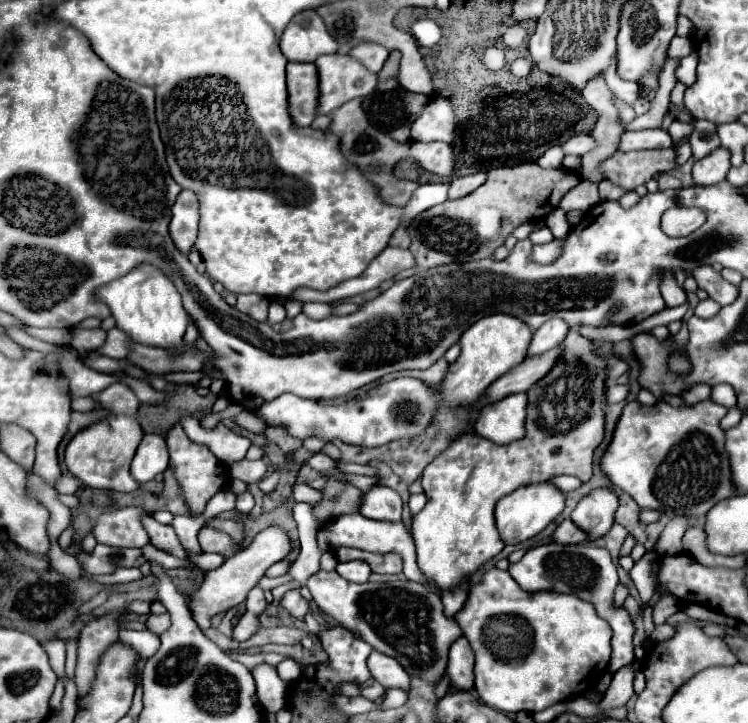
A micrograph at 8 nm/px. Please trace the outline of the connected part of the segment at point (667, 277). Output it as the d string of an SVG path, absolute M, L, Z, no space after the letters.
M664 273L660 281L660 291L668 308L678 307L686 303L686 291L676 283L672 273Z

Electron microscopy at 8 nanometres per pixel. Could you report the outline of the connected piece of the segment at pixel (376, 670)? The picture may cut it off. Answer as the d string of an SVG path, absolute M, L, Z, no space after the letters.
M372 651L368 657L368 669L372 677L380 681L384 687L402 687L406 691L410 687L410 675L404 671L404 667L398 661L394 661L388 655Z

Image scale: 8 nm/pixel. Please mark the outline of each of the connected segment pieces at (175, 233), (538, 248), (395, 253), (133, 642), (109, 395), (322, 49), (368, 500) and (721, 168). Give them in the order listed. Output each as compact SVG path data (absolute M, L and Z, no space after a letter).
M182 191L172 207L170 237L178 251L188 255L198 237L198 197L192 191Z
M554 239L546 245L534 245L532 249L532 261L536 263L542 263L542 265L548 265L550 261L556 261L558 253L560 253L560 239Z
M386 247L370 265L368 269L350 281L344 281L342 285L336 285L328 291L314 291L314 289L298 289L290 299L296 301L316 301L316 303L338 303L348 297L354 297L358 293L366 293L370 289L376 289L380 283L390 281L394 275L398 275L404 269L416 267L416 261L408 249L398 247Z
M142 629L142 631L120 631L120 643L128 645L130 649L134 649L134 653L140 659L148 659L152 657L158 647L160 647L160 639L156 633Z
M114 383L102 393L92 395L92 399L96 399L100 405L116 405L116 415L110 415L108 419L86 427L68 443L66 467L76 479L80 477L80 481L86 483L86 487L122 493L133 492L139 488L140 484L132 477L130 464L144 435L138 425L138 415L136 415L140 401L134 395L134 391L124 383Z
M312 9L298 13L288 23L280 47L290 61L298 63L312 63L320 55L338 51L338 43L330 37L322 17Z
M374 485L364 493L360 515L378 521L400 521L402 517L402 499L400 495L384 485Z
M718 147L712 153L708 153L706 157L702 157L700 161L694 163L692 175L694 175L696 185L708 187L708 185L716 185L718 181L726 179L730 167L732 167L730 151L724 149L724 147Z

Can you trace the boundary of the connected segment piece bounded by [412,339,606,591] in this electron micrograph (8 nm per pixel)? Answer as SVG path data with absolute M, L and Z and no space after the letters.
M564 339L564 355L558 359L558 363L554 365L554 369L544 377L540 379L534 389L528 391L528 417L526 417L526 437L522 441L516 441L516 443L510 443L510 445L494 445L492 441L472 433L472 435L466 435L458 441L454 441L454 445L450 445L450 449L446 449L444 453L440 453L424 471L422 475L422 487L424 487L424 495L428 497L428 503L426 507L418 513L418 519L414 519L414 531L412 531L412 537L414 537L414 545L416 545L416 561L418 561L418 567L422 569L422 573L426 573L426 579L438 589L438 591L450 591L450 589L456 589L458 585L462 585L462 581L466 581L470 575L474 575L476 571L480 571L490 559L494 559L502 549L504 549L504 543L496 531L496 525L494 525L494 507L496 507L496 501L502 499L504 495L512 493L514 489L518 489L520 485L530 485L530 483L540 483L540 481L548 481L550 477L554 475L574 475L578 477L582 483L586 483L590 477L592 477L592 457L594 457L594 449L600 445L602 437L604 437L604 411L602 407L606 405L602 401L602 395L606 391L606 363L590 349L590 343L586 339Z

